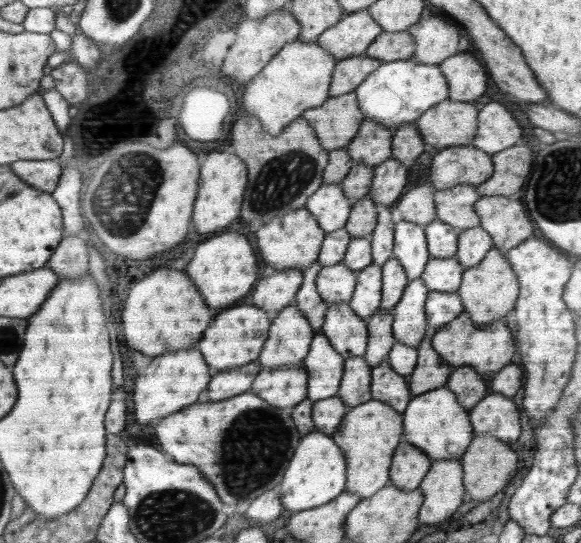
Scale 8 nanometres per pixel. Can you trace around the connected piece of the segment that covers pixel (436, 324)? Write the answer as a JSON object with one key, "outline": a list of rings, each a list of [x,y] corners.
{"outline":[[[430,290],[427,296],[428,334],[432,337],[463,311],[457,292]]]}

